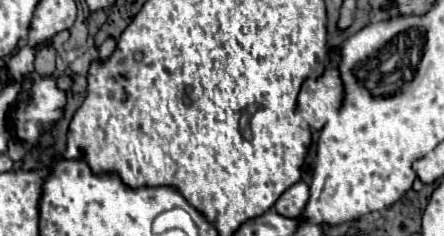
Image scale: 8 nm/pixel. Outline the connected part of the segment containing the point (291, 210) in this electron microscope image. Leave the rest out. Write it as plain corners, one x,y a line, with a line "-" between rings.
298,181
296,185
288,187
288,189
280,195
280,199
278,199
276,205
274,205
274,211
280,213
282,217
294,219
294,217
298,217
298,215
304,211
304,205
306,205
308,197
310,197
308,185
306,185
304,181

